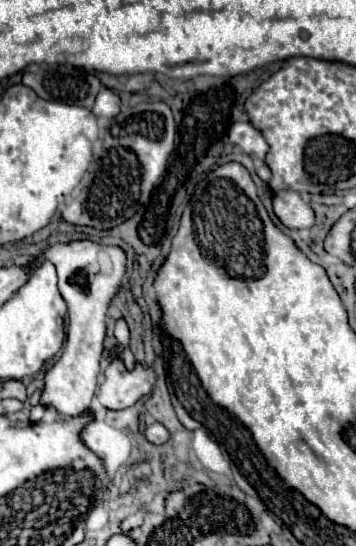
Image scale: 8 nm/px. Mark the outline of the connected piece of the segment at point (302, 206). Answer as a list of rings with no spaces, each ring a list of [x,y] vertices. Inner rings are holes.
[[[296,191],[274,193],[274,213],[290,229],[310,229],[314,225],[312,207]]]

